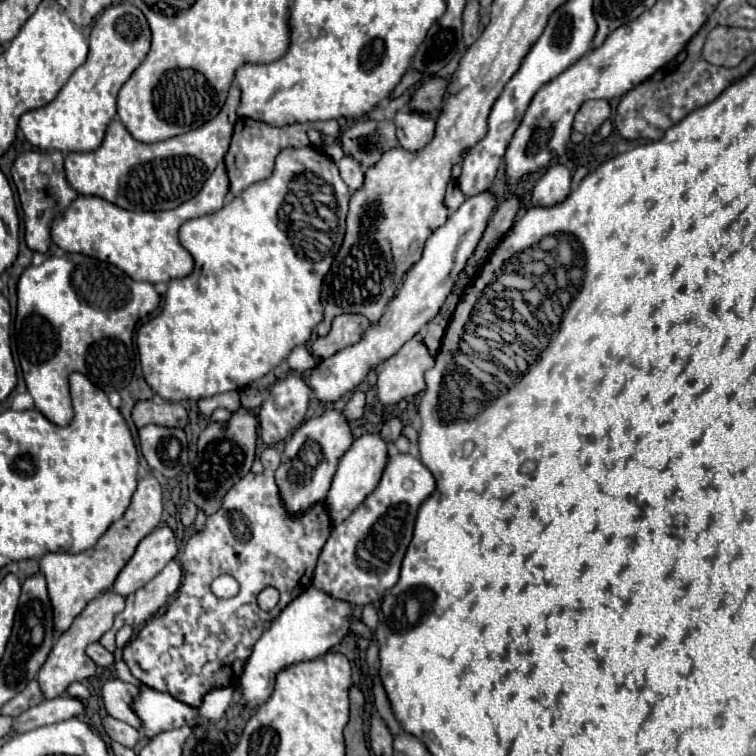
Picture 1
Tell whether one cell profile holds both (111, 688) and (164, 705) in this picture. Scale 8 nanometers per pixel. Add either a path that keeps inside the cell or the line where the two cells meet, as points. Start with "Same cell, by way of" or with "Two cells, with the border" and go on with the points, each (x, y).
Two cells, with the border (139, 688), (140, 695), (134, 700), (132, 708), (134, 708), (134, 712), (142, 720), (141, 731)

